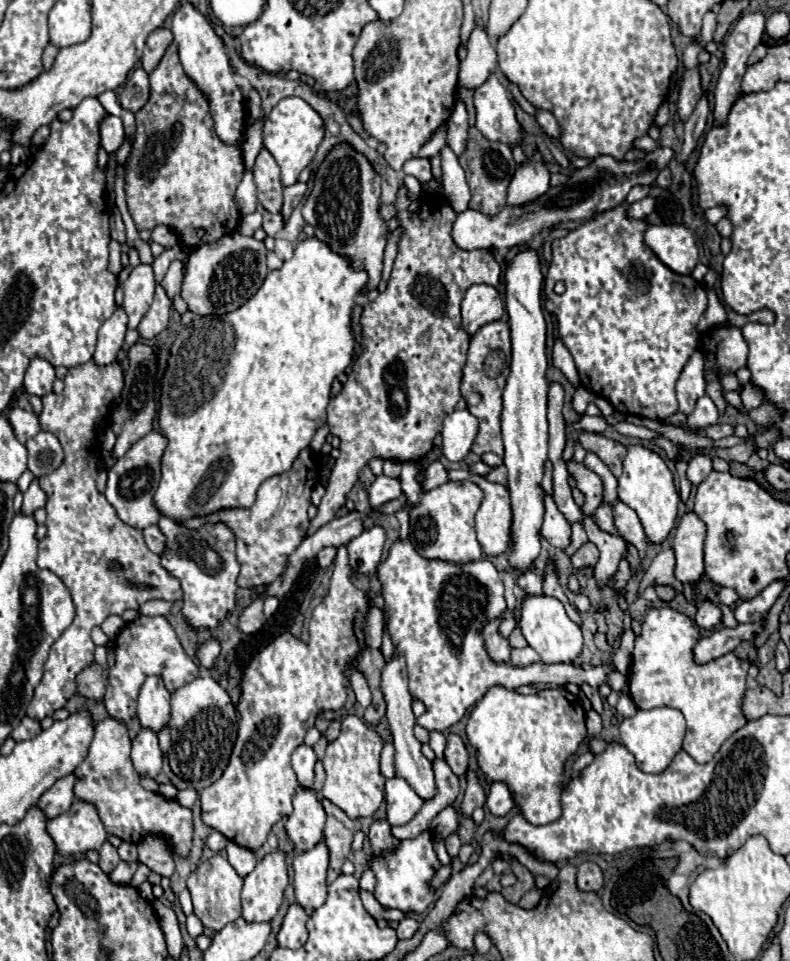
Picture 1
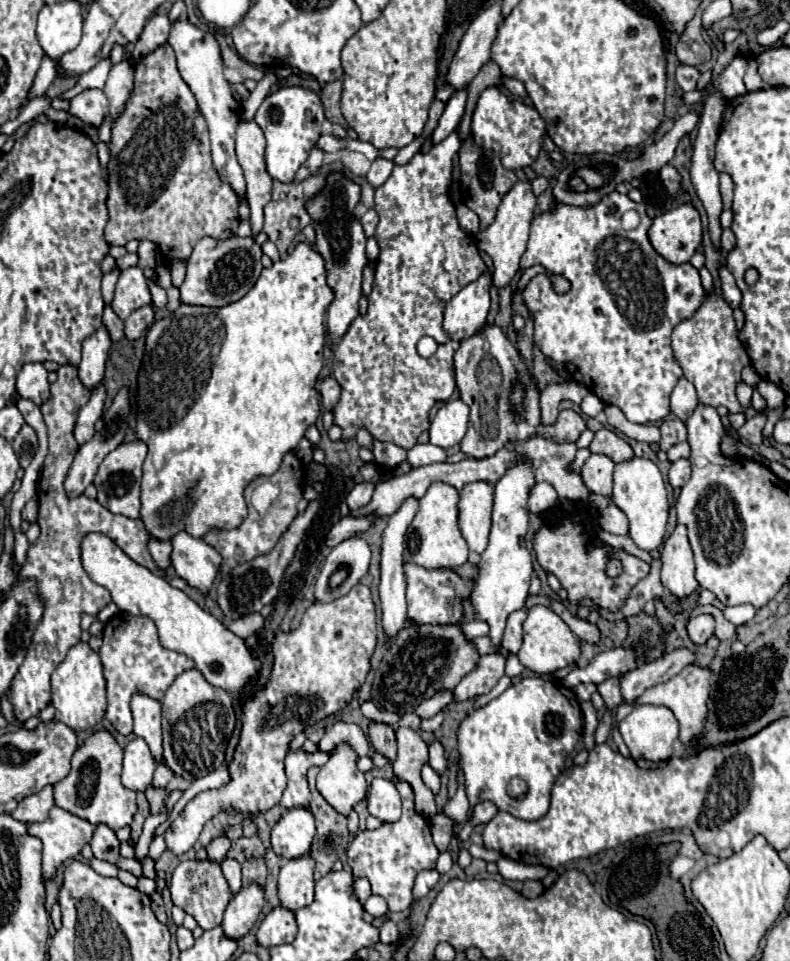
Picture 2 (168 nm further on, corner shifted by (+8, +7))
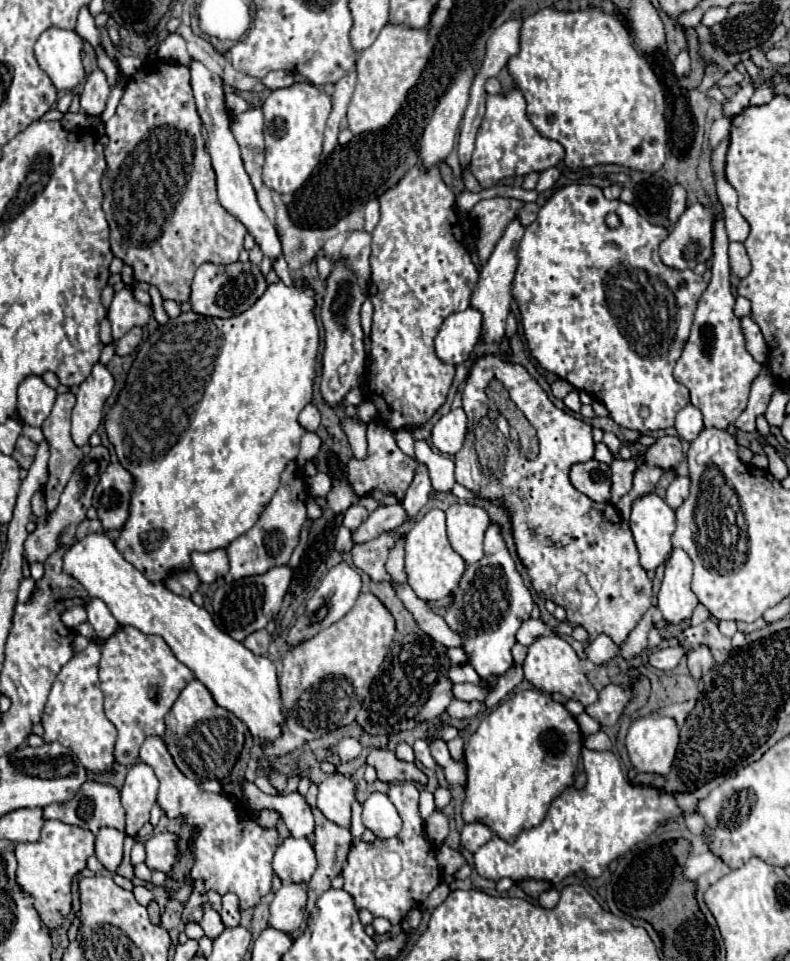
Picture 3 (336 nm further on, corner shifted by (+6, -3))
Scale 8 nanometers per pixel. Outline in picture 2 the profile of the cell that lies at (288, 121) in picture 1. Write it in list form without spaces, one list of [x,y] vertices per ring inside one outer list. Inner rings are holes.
[[[302,86],[280,88],[266,96],[254,120],[266,136],[264,160],[268,174],[280,182],[290,182],[296,176],[298,168],[306,162],[316,140],[320,138],[320,126],[324,122],[324,106],[318,92]]]

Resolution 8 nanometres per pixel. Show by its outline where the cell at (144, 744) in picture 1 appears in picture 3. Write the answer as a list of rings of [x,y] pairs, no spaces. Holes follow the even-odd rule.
[[[138,760],[128,768],[126,782],[122,786],[122,806],[126,810],[125,834],[136,836],[136,832],[150,820],[150,810],[156,802],[158,780],[152,768]]]

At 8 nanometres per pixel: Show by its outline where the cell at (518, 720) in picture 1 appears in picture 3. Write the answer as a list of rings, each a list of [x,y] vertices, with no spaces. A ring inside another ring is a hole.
[[[522,690],[500,702],[464,746],[466,764],[466,798],[462,804],[464,822],[482,822],[504,840],[516,840],[522,830],[536,828],[546,818],[550,802],[574,782],[574,770],[580,760],[582,732],[572,714],[540,690]]]

